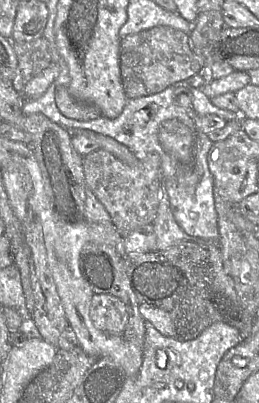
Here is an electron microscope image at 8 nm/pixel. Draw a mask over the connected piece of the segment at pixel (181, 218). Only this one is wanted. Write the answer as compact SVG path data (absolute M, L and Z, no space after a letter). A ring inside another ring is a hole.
M53 83L39 98L24 99L22 111L26 115L41 113L67 130L84 129L109 136L127 146L139 160L150 153L159 154L162 183L167 191L176 222L191 236L218 242L214 180L208 166L208 152L213 142L201 130L201 117L193 108L174 103L174 90L177 87L183 86L169 86L159 93L128 98L123 111L116 118L101 116L98 119L80 121L67 118L59 111L55 101L56 85Z

